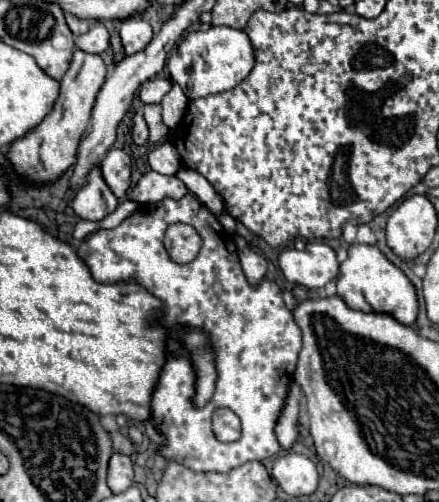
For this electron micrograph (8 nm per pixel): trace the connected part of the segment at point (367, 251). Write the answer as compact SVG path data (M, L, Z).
M351 245L349 257L339 267L337 279L337 295L357 311L377 311L395 317L403 325L413 325L419 313L419 301L413 283L405 277L405 273L395 267L375 245Z

